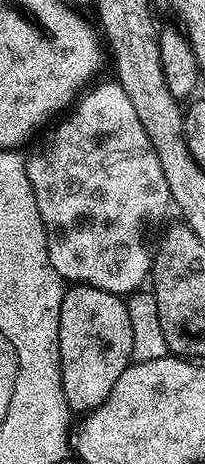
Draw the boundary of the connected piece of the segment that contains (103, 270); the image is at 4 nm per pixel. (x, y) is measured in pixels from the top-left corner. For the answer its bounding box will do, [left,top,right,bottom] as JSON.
[25,81,172,297]

